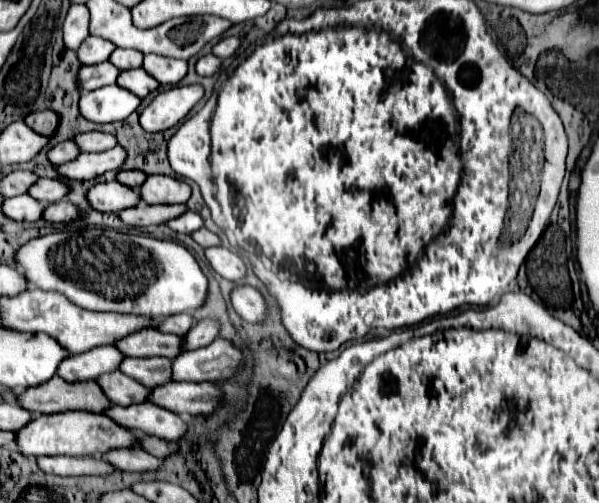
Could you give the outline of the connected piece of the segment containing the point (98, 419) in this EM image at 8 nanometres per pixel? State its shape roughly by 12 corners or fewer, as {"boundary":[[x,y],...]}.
{"boundary":[[104,414],[38,416],[16,432],[24,456],[92,456],[136,446]]}

